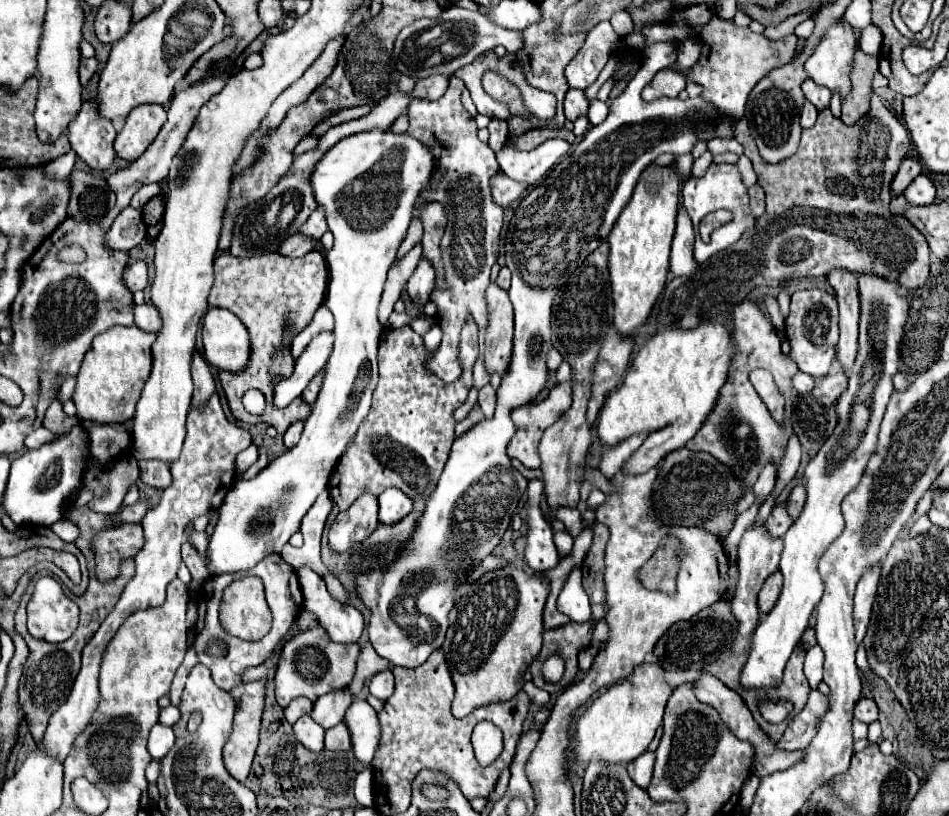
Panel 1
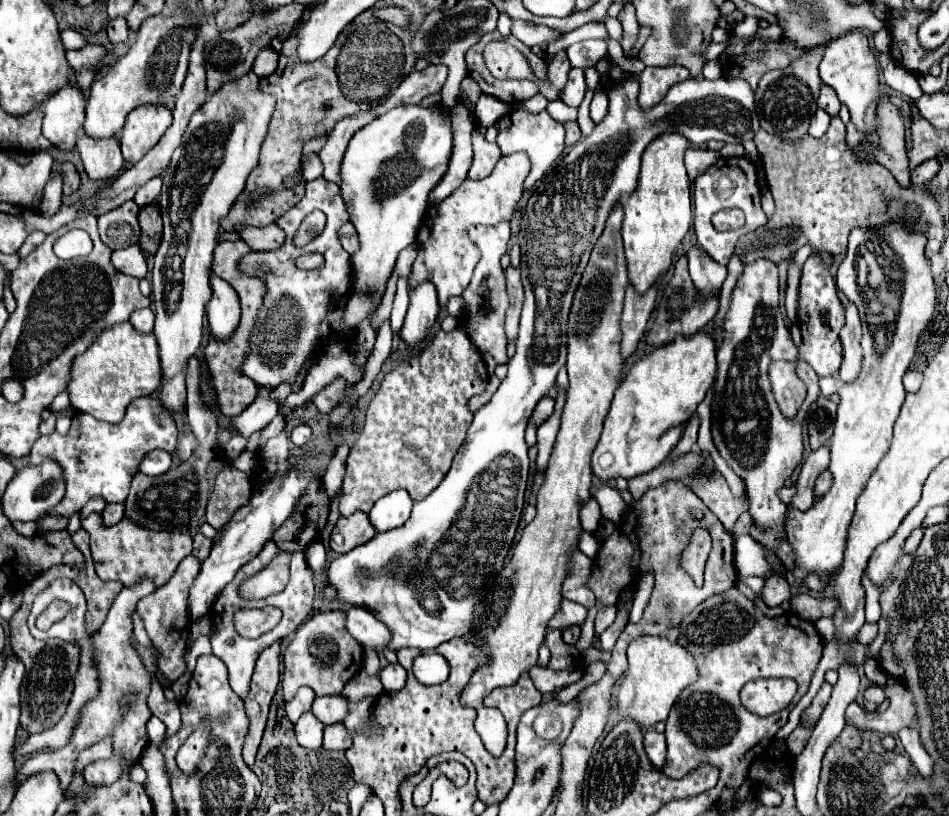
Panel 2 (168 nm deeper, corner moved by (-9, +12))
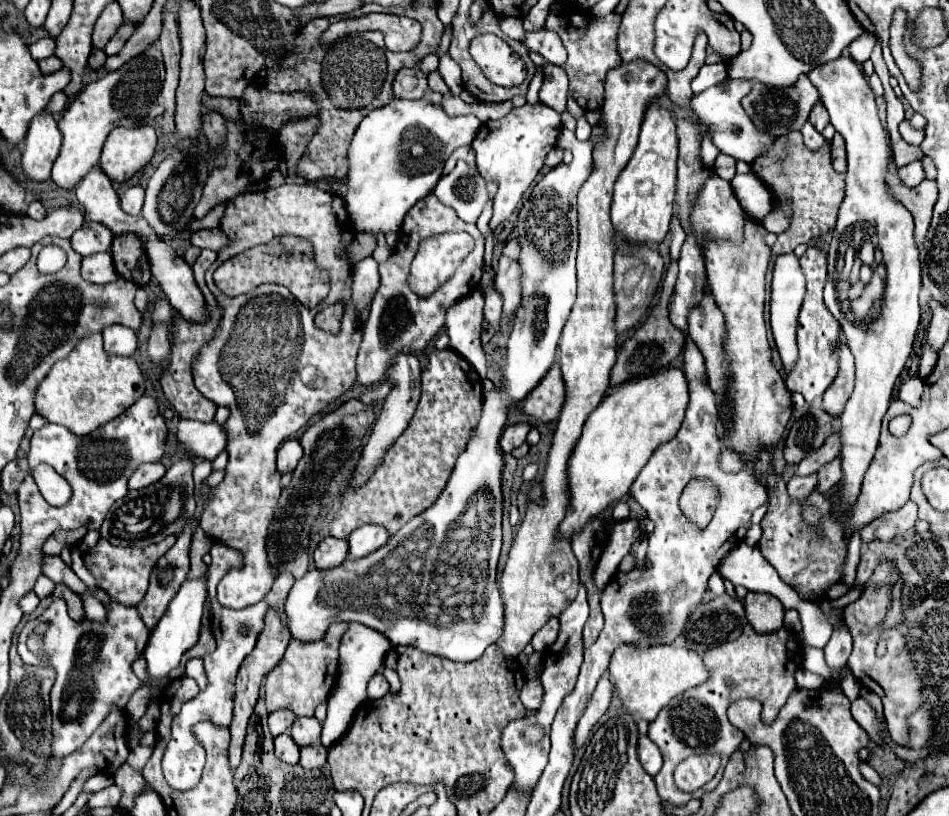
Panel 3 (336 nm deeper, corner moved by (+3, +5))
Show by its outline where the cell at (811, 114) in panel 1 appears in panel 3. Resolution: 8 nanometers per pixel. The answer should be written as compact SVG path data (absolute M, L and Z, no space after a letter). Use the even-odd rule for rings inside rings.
M806 122L804 126L802 126L802 136L804 136L804 144L810 148L810 150L818 150L820 146L824 146L824 138L822 138L822 134L810 124L810 122Z

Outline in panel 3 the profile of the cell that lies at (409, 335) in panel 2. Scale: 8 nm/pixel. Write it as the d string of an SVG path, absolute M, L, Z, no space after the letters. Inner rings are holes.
M398 354L394 358L394 364L390 366L390 372L388 372L388 380L394 382L394 388L390 390L388 398L384 400L384 408L372 428L372 434L362 450L362 456L360 456L360 462L356 464L356 470L352 474L352 482L350 486L352 488L360 488L364 482L368 482L368 478L372 478L372 474L376 472L376 466L384 460L384 454L388 452L388 448L392 448L392 442L396 442L396 438L406 430L408 422L412 420L412 414L416 412L416 402L420 398L420 364L418 364L418 358L414 354Z

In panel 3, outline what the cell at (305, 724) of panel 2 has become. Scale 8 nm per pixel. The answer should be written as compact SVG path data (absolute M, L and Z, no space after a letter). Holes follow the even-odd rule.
M284 732L274 738L274 754L286 762L286 764L298 764L300 758L300 748L292 742L292 738Z

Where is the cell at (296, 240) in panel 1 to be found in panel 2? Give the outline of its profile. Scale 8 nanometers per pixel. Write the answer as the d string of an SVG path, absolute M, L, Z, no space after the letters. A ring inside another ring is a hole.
M274 223L262 229L244 227L244 229L238 229L238 233L254 251L272 251L276 247L282 247L286 239L284 231L280 231L280 227L276 227Z

